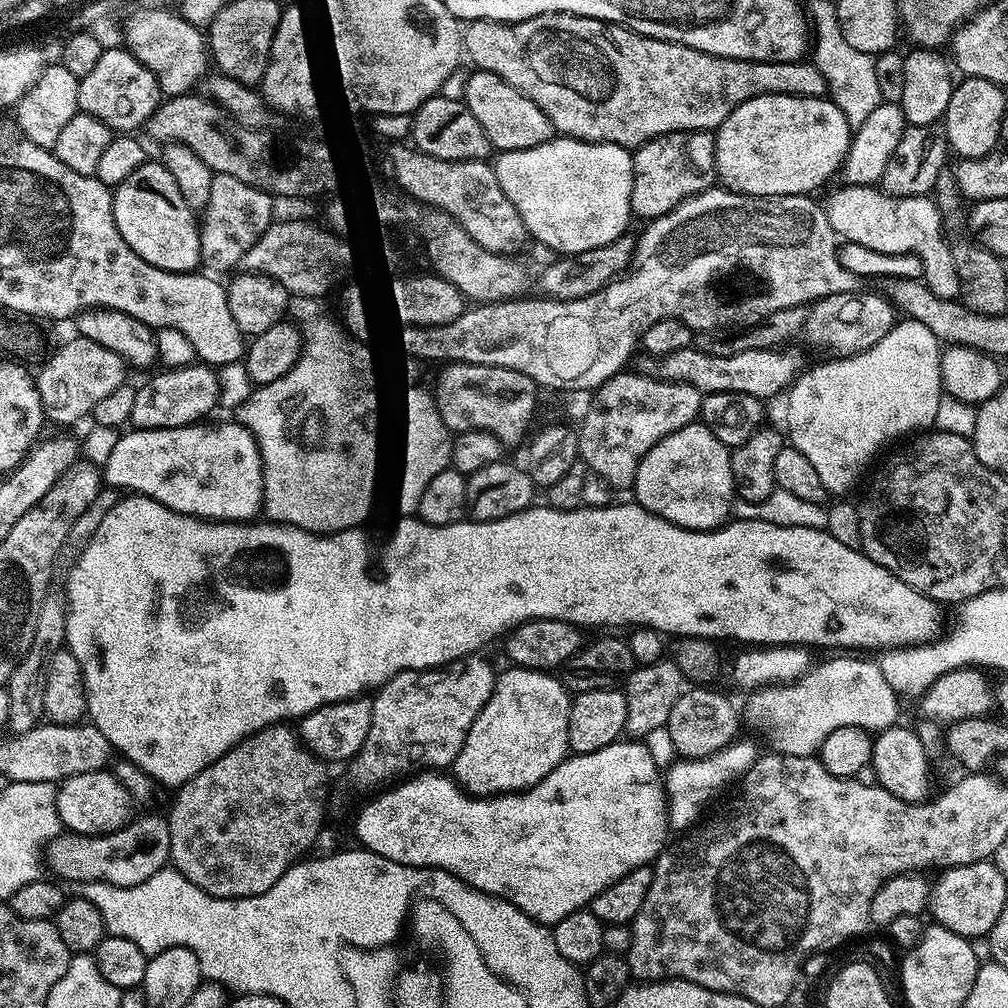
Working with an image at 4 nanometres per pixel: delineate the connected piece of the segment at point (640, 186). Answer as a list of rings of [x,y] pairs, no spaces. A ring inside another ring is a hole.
[[[711,131],[702,132],[670,132],[667,136],[655,136],[635,149],[633,157],[635,182],[632,187],[632,211],[637,217],[644,216],[645,221],[664,216],[674,210],[684,200],[696,196],[699,192],[707,192],[717,183],[716,175],[716,137]]]

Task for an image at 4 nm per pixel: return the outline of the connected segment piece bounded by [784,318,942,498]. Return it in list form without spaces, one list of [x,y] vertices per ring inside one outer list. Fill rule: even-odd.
[[[904,318],[893,326],[890,334],[882,338],[882,342],[870,346],[870,350],[856,352],[852,356],[832,358],[836,360],[828,360],[796,377],[787,393],[788,409],[784,412],[784,420],[788,423],[786,436],[791,447],[806,454],[810,466],[814,466],[818,479],[829,494],[836,498],[847,497],[844,495],[859,482],[860,475],[879,454],[880,448],[886,447],[891,440],[896,440],[907,432],[916,434],[933,427],[942,397],[941,355],[942,341],[930,327],[920,321]]]

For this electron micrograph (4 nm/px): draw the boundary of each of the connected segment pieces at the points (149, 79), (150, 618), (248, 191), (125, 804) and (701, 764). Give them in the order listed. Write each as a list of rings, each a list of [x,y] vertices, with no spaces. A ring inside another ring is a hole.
[[[105,47],[92,69],[79,77],[78,102],[79,111],[98,118],[117,133],[128,134],[139,129],[151,116],[156,105],[161,103],[162,93],[156,75],[132,57],[131,52],[120,48]]]
[[[139,494],[125,495],[109,510],[106,518],[102,518],[102,526],[98,526],[98,530],[94,530],[94,538],[90,538],[86,550],[82,550],[82,554],[78,557],[76,563],[71,565],[69,572],[72,573],[68,576],[68,584],[66,583],[68,594],[68,634],[66,637],[66,647],[69,652],[74,654],[74,658],[78,658],[80,669],[84,675],[84,690],[88,693],[87,719],[106,736],[111,747],[123,759],[134,762],[134,766],[138,766],[147,776],[152,777],[157,785],[165,784],[169,790],[175,790],[181,788],[190,778],[198,775],[203,768],[210,766],[218,758],[222,758],[222,754],[226,754],[235,744],[241,744],[247,736],[252,736],[258,730],[268,728],[271,724],[279,724],[284,721],[292,722],[292,719],[295,721],[297,718],[310,715],[314,710],[318,710],[322,706],[333,704],[339,700],[353,699],[367,693],[369,691],[368,687],[372,687],[372,690],[379,689],[380,685],[387,682],[387,680],[394,679],[399,672],[422,672],[426,668],[443,668],[445,664],[461,660],[464,656],[479,653],[481,650],[484,650],[480,648],[486,647],[495,636],[497,638],[503,637],[511,632],[513,628],[526,623],[528,620],[554,618],[555,620],[565,620],[577,626],[589,624],[592,628],[598,627],[599,624],[605,624],[608,630],[614,630],[610,628],[616,628],[619,624],[628,624],[627,626],[653,628],[661,634],[667,634],[669,637],[671,637],[670,635],[678,636],[677,638],[696,637],[711,642],[719,642],[718,640],[741,640],[744,643],[741,645],[744,646],[811,646],[813,649],[836,648],[832,650],[856,650],[852,648],[878,648],[877,650],[887,650],[927,641],[933,635],[931,633],[940,616],[936,610],[936,608],[938,609],[937,601],[931,600],[930,597],[924,596],[921,592],[914,590],[910,586],[906,586],[906,582],[902,582],[894,574],[890,574],[890,570],[886,570],[886,566],[878,566],[878,562],[874,562],[860,548],[842,546],[842,542],[838,542],[838,538],[834,538],[823,528],[775,525],[772,522],[736,518],[713,531],[695,532],[694,530],[686,530],[682,526],[674,526],[670,522],[666,522],[666,518],[656,516],[653,512],[648,512],[635,502],[629,502],[629,504],[613,502],[609,506],[601,508],[581,506],[574,510],[562,510],[561,508],[551,506],[540,507],[533,506],[518,514],[514,514],[510,518],[502,518],[501,520],[473,520],[468,518],[459,524],[447,524],[446,526],[428,524],[419,518],[400,518],[397,519],[397,524],[393,526],[392,533],[379,544],[367,532],[369,529],[364,526],[331,534],[321,534],[319,532],[307,532],[289,524],[199,520],[197,516],[183,516],[177,512],[172,512],[166,506],[162,506],[162,502],[152,500],[148,496],[141,496]]]
[[[213,175],[208,202],[202,209],[204,221],[199,221],[200,258],[205,269],[228,268],[237,265],[242,254],[251,248],[258,235],[258,227],[252,221],[252,208],[260,208],[266,201],[265,193],[238,182],[236,178]]]
[[[108,770],[75,774],[68,780],[61,780],[56,790],[56,813],[60,815],[61,825],[69,833],[81,838],[99,838],[116,832],[133,819],[132,807],[134,807],[134,801],[126,790],[126,786],[122,786],[122,782],[118,782],[118,778],[114,778],[111,771]]]
[[[737,738],[722,750],[710,754],[706,758],[697,760],[677,759],[663,773],[664,794],[668,808],[668,823],[673,829],[684,828],[688,830],[701,819],[704,807],[723,790],[727,784],[732,784],[743,778],[754,766],[758,749],[748,740]],[[696,820],[696,821],[695,821]]]

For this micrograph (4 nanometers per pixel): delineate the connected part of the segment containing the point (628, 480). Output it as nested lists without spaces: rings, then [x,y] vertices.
[[[625,370],[619,372],[617,376],[610,377],[601,388],[595,389],[590,407],[579,423],[579,426],[581,425],[580,436],[578,435],[579,459],[593,473],[606,478],[613,489],[631,489],[636,483],[638,466],[650,449],[662,438],[674,434],[682,426],[693,423],[700,415],[702,394],[697,388],[681,384],[679,380],[665,380],[653,376],[639,376],[636,372]]]

